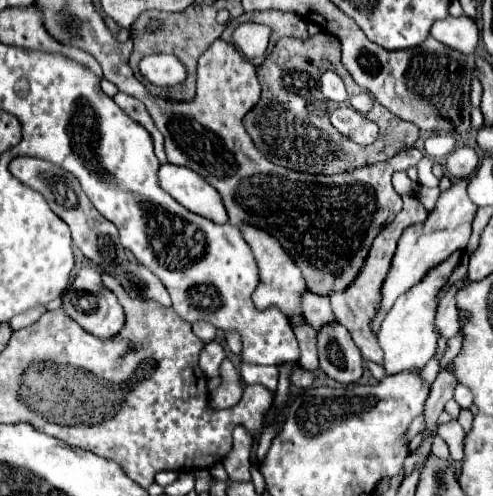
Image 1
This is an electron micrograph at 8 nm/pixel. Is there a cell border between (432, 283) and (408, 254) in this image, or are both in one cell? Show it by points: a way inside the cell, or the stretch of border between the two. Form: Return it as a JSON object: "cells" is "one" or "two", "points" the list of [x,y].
{"cells":"two","points":[[396,302],[398,297],[407,293],[417,282],[420,282],[421,278],[424,278],[424,275],[433,266],[439,265],[454,251],[457,251]]}

